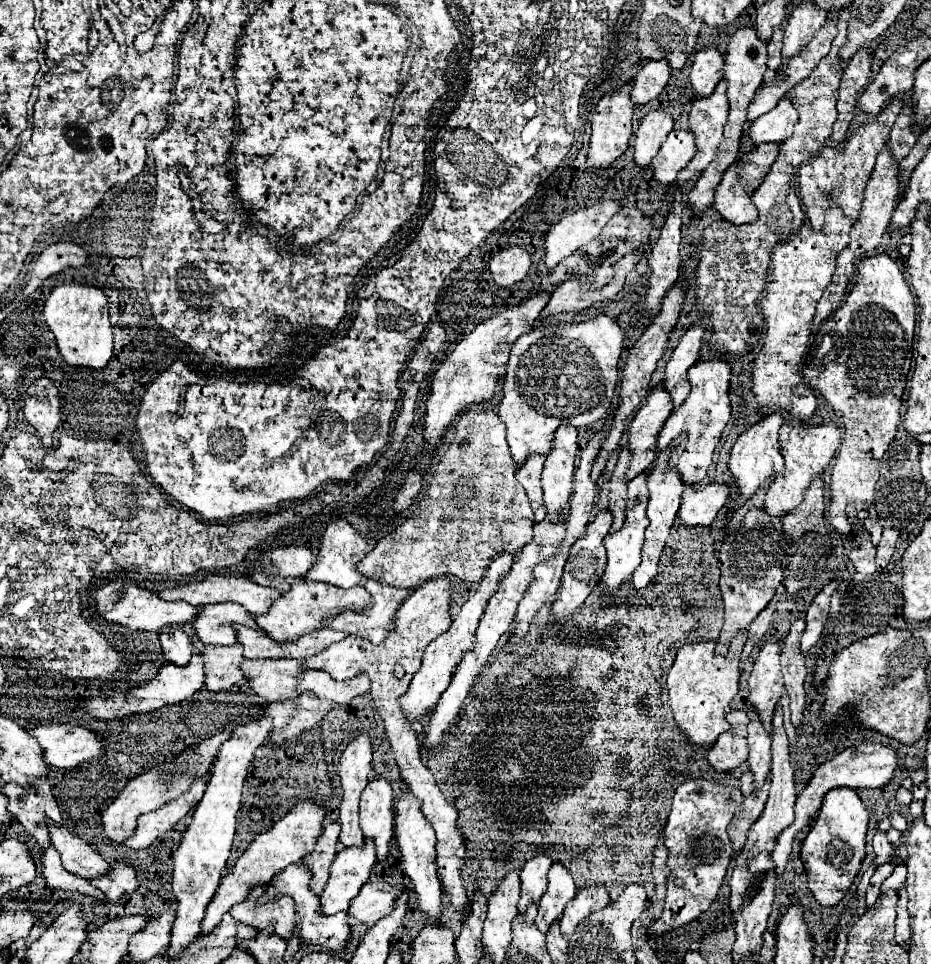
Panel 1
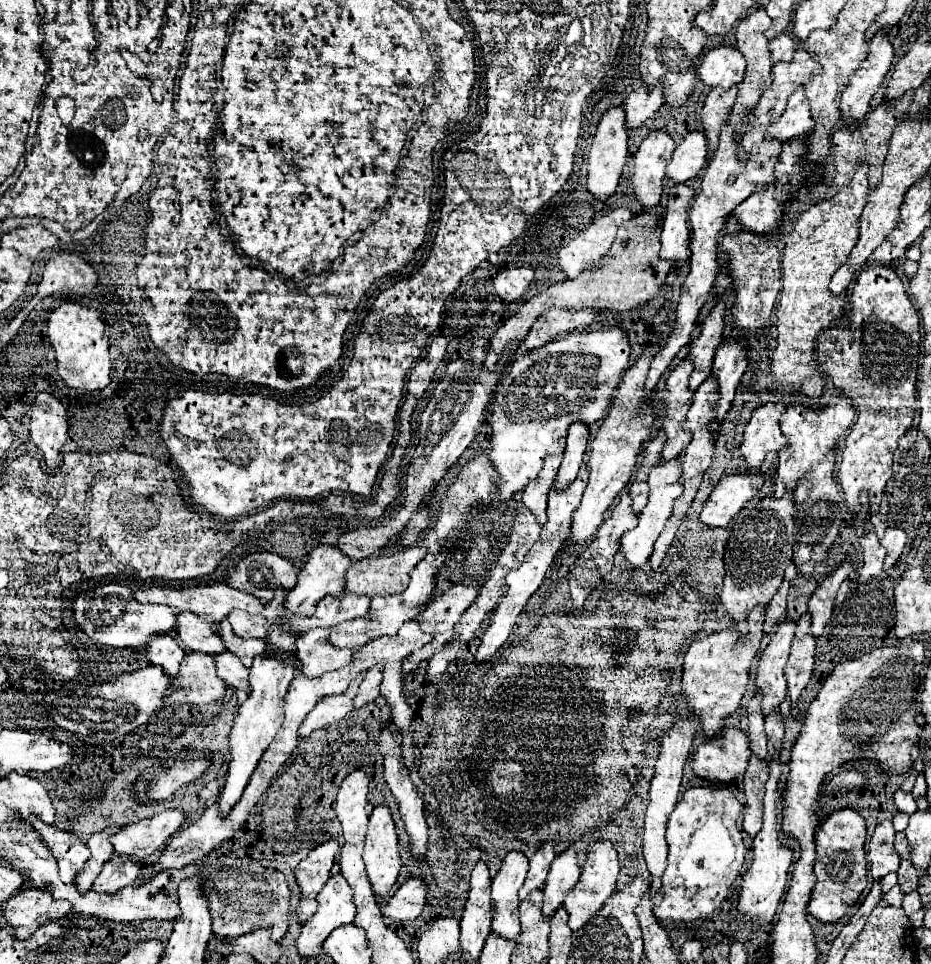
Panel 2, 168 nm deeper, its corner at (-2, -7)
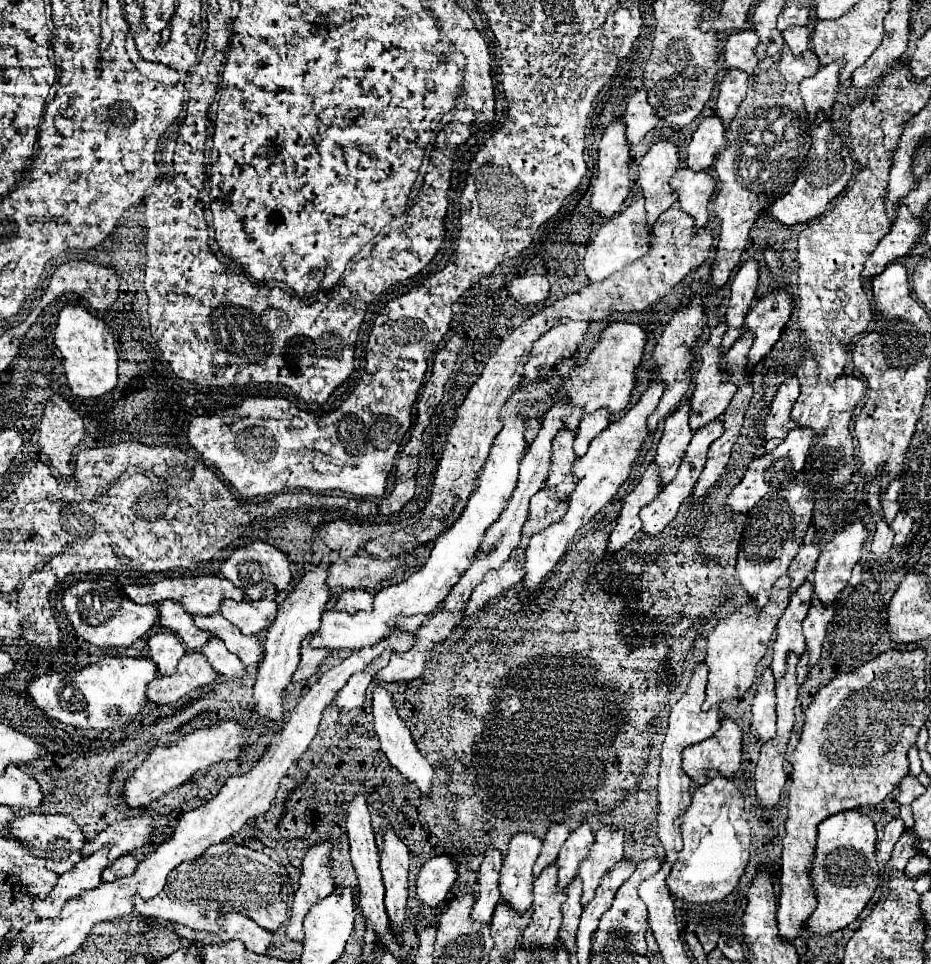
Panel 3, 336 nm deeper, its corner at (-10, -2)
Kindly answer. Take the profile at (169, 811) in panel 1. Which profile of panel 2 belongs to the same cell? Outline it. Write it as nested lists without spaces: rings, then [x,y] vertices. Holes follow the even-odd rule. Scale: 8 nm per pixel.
[[[167,809],[149,819],[141,819],[127,827],[121,827],[113,837],[113,849],[123,855],[145,859],[163,849],[163,845],[181,829],[185,815],[179,809]]]

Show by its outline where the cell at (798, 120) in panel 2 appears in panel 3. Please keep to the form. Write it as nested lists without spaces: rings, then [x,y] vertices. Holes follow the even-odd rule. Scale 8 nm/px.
[[[839,62],[821,66],[815,76],[809,76],[801,82],[801,96],[805,102],[807,114],[825,112],[829,114],[835,98],[837,98],[837,76],[839,76]]]

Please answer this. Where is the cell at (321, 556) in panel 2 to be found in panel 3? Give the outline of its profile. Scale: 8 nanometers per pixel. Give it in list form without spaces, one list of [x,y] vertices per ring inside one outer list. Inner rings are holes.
[[[311,564],[301,582],[297,582],[297,586],[287,594],[285,602],[279,606],[277,616],[271,624],[271,628],[267,630],[267,640],[265,640],[265,656],[259,664],[259,672],[257,672],[257,680],[253,686],[253,696],[255,696],[255,712],[259,718],[263,718],[263,722],[271,722],[271,724],[281,724],[283,716],[285,716],[285,708],[283,708],[283,696],[285,696],[285,688],[287,684],[291,684],[293,672],[299,666],[301,660],[301,640],[307,634],[313,634],[319,630],[319,622],[321,622],[321,614],[325,612],[327,602],[331,600],[331,590],[327,586],[327,576],[329,576],[329,564]]]

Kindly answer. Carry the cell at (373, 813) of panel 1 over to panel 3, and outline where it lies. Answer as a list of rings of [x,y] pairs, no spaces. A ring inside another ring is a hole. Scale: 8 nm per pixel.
[[[387,826],[381,848],[381,872],[385,882],[385,908],[391,918],[393,930],[399,934],[399,926],[405,918],[407,890],[409,890],[409,848],[397,838],[395,830]]]

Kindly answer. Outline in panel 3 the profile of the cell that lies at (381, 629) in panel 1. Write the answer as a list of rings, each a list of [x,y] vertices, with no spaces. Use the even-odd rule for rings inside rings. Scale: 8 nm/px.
[[[311,634],[303,640],[303,646],[301,646],[301,662],[299,662],[299,668],[295,670],[295,682],[303,682],[303,680],[309,680],[313,674],[317,674],[323,666],[323,660],[327,660],[329,656],[333,656],[331,650],[327,648],[311,648],[309,642],[311,642]]]

